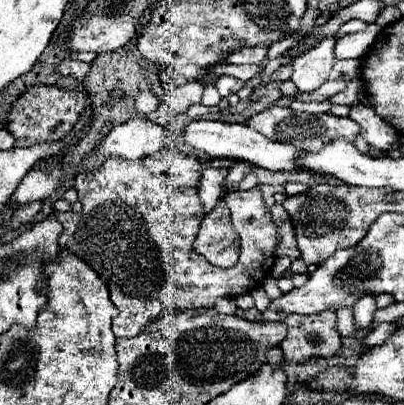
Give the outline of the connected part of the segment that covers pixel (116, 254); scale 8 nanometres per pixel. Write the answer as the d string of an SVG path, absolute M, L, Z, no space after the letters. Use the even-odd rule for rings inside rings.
M162 148L156 154L138 160L122 160L122 158L106 158L96 170L86 170L76 178L78 200L82 202L82 212L52 212L54 218L62 224L60 246L70 248L76 256L80 256L86 264L90 264L106 282L110 290L110 298L120 310L118 318L112 324L112 330L120 338L134 338L140 330L150 324L160 312L178 314L182 310L194 308L214 308L220 298L236 298L246 294L262 283L272 264L276 260L276 248L280 244L280 234L276 224L272 222L270 210L264 204L260 188L252 190L236 190L226 196L226 204L230 208L230 216L234 220L234 228L240 234L242 248L240 260L232 268L216 268L206 258L194 252L190 240L196 236L196 228L200 226L206 210L198 198L198 182L202 176L202 164L196 154L184 154L178 148Z

